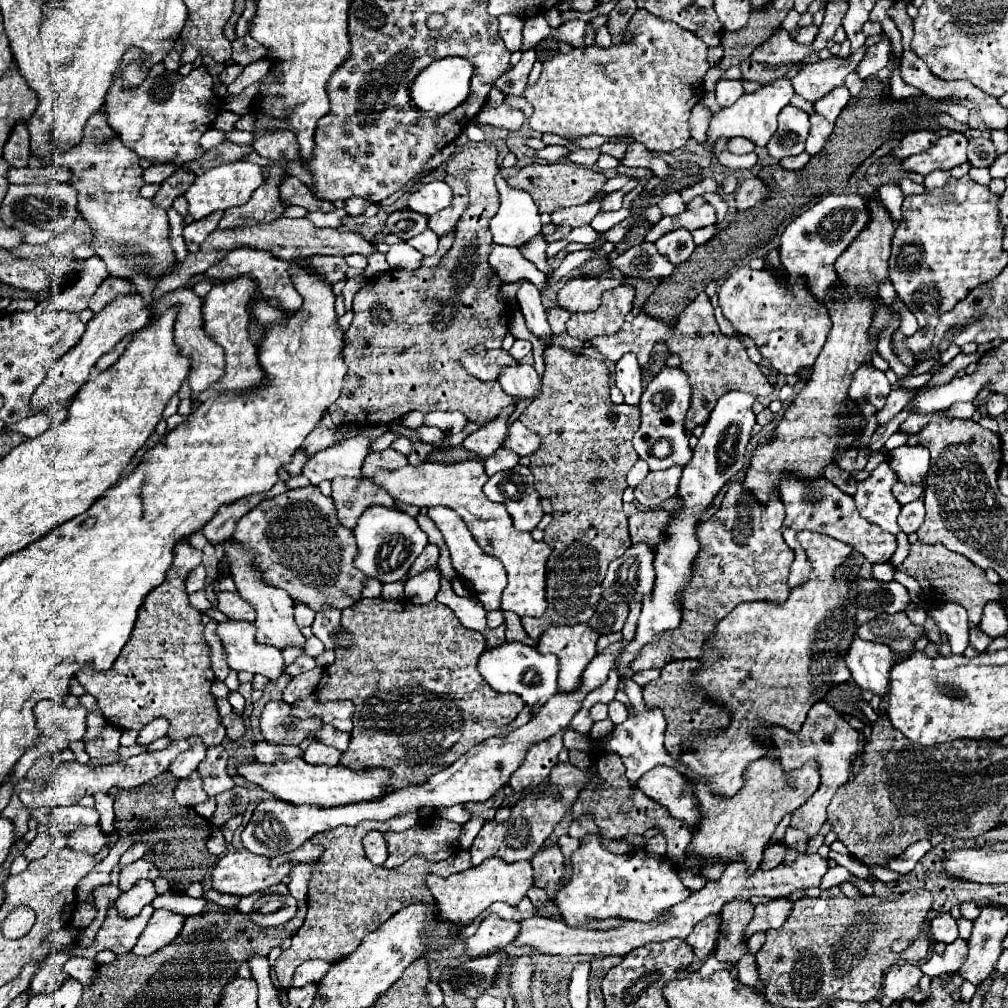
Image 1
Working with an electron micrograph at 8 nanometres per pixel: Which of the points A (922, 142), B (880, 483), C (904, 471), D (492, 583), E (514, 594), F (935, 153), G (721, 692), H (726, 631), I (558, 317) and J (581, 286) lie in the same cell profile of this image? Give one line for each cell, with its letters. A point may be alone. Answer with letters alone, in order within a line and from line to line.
A
B
C
D
E
F
G H
I
J

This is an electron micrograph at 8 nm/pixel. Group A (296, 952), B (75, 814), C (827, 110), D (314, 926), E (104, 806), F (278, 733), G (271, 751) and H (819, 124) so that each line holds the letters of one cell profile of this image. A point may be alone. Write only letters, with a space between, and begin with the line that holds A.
A D
B
C
E
F
G
H

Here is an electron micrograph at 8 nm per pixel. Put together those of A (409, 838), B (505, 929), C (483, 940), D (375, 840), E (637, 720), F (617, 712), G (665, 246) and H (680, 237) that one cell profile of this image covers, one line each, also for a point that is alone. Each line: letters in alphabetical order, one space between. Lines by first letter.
A
B C
D
E
F
G H

